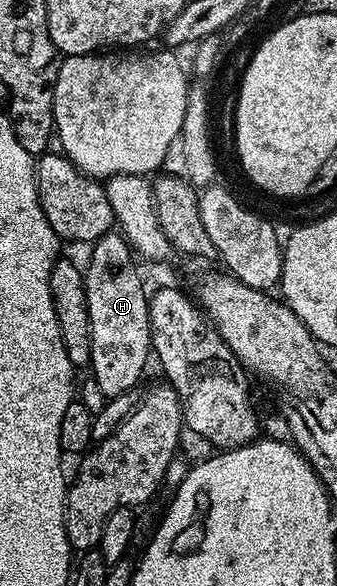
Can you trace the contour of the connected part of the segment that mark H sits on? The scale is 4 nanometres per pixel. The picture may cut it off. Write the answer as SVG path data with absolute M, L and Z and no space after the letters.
M112 231L101 236L94 241L92 248L89 264L84 269L88 321L91 322L91 379L99 382L99 390L103 390L106 398L110 398L133 392L149 360L151 364L149 296L143 290L140 269L133 262L133 250L120 233Z

